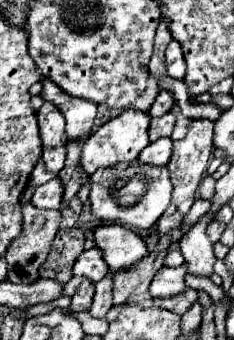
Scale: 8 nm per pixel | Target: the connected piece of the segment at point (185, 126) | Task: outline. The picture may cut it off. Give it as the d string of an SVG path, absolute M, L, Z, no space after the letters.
M178 106L172 108L172 112L176 114L176 124L174 124L174 132L172 132L172 158L168 162L168 170L170 170L170 180L174 184L172 190L172 204L168 206L168 210L160 216L158 220L158 236L172 236L172 246L180 240L182 236L182 222L190 210L190 206L194 204L196 198L196 190L200 180L206 174L208 168L208 160L210 160L210 150L212 150L212 130L214 130L214 122L210 120L192 120L180 114Z

